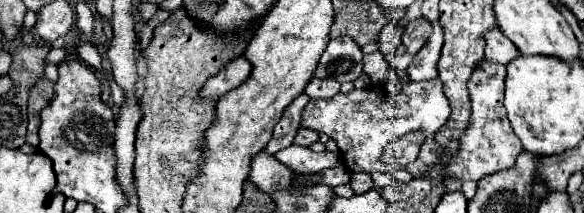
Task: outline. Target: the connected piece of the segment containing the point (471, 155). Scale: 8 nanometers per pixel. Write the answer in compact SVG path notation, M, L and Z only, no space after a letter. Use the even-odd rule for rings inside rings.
M480 60L476 70L472 72L468 80L468 92L470 92L470 102L472 102L472 112L470 112L470 122L466 132L460 138L458 152L446 160L444 176L466 182L466 180L480 180L484 172L500 172L508 170L514 162L516 156L522 152L520 140L516 138L510 120L504 110L504 78L506 78L506 66L492 62L492 60Z

